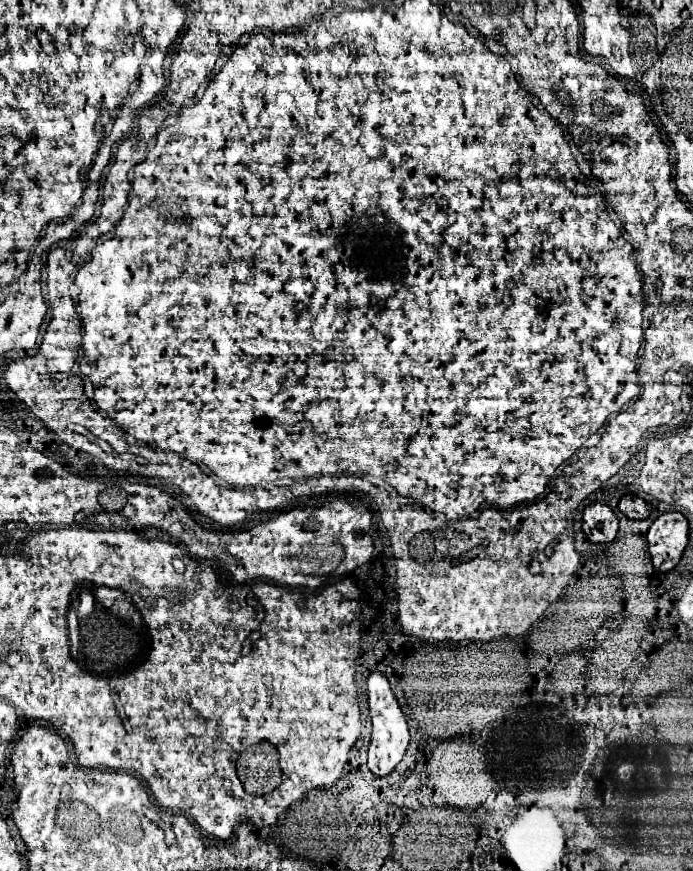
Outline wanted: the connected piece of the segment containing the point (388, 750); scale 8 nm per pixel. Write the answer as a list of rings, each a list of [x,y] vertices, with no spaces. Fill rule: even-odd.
[[[372,672],[368,676],[368,706],[370,706],[372,726],[374,726],[372,742],[370,742],[370,748],[368,748],[368,768],[376,776],[386,776],[402,760],[402,756],[408,748],[410,732],[408,732],[408,724],[404,720],[404,714],[402,714],[396,698],[394,698],[394,692],[390,690],[390,684],[388,684],[386,676],[382,676],[380,672]]]

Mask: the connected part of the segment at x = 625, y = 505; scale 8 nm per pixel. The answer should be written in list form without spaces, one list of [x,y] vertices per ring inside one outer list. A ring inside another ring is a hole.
[[[626,494],[626,496],[618,502],[618,510],[620,510],[626,518],[630,518],[630,520],[642,520],[642,518],[648,518],[648,516],[650,516],[650,506],[648,506],[642,498],[638,498],[638,496],[634,496],[634,494]]]

